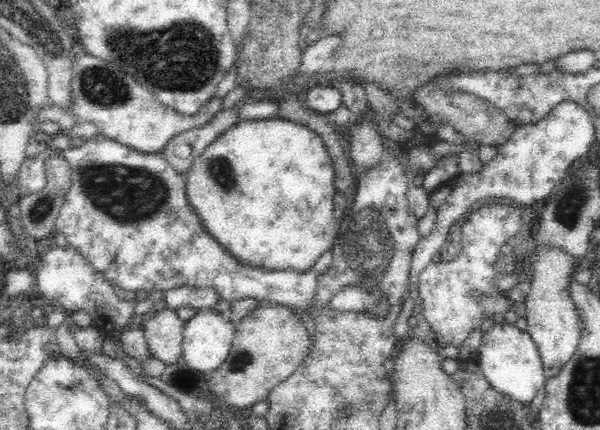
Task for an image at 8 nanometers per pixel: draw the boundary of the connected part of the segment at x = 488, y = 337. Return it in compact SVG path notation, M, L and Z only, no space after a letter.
M492 321L483 327L483 336L476 354L480 370L486 376L493 391L507 394L520 402L530 403L543 387L546 378L541 354L531 334L524 332L514 323L495 324Z

